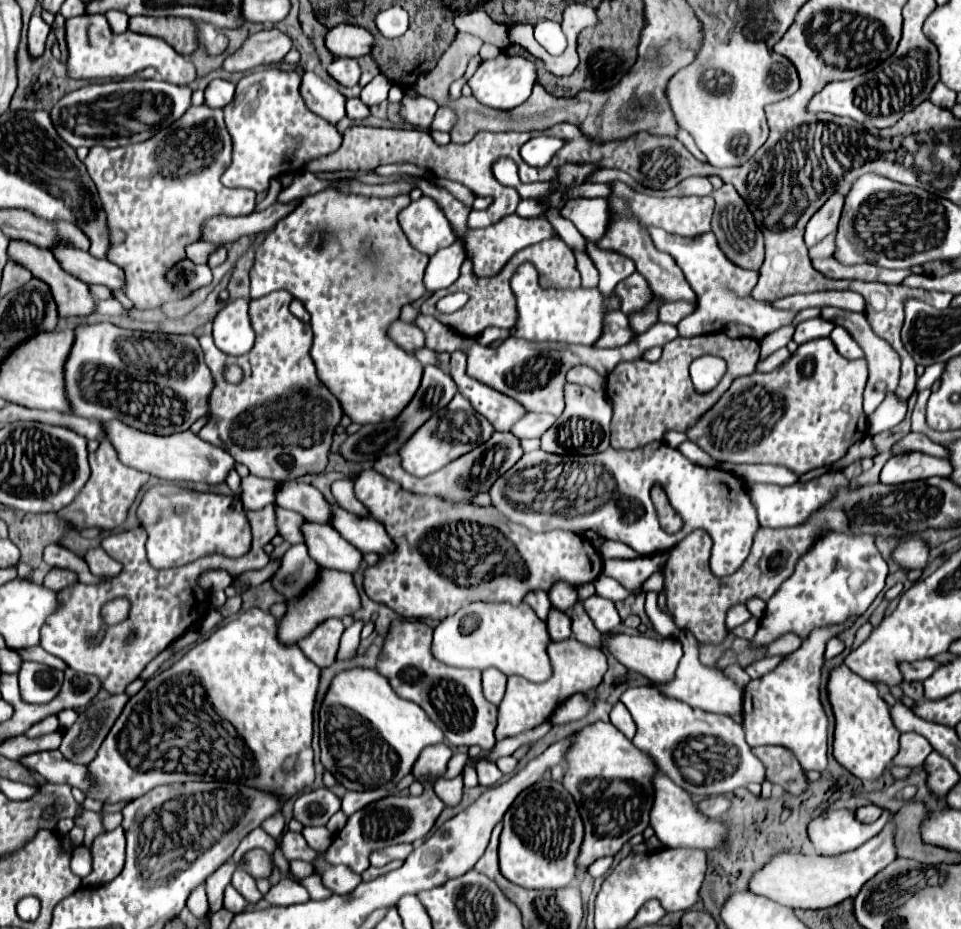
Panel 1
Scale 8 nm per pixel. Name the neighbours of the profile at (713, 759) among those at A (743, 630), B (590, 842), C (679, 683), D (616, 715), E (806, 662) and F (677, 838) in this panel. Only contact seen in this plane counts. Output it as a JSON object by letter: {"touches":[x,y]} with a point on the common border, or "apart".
{"A":"apart","B":{"touches":[644,753]},"C":{"touches":[687,703]},"D":{"touches":[630,715]},"E":{"touches":[744,736]},"F":{"touches":[675,783]}}

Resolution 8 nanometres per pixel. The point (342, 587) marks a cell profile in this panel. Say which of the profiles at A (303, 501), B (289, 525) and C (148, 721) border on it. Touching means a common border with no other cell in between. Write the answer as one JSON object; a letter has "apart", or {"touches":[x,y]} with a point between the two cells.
{"A":"apart","B":"apart","C":{"touches":[279,639]}}

